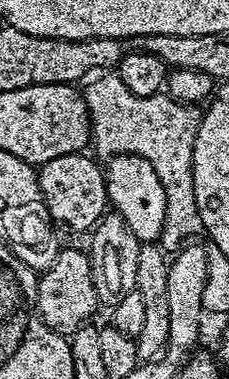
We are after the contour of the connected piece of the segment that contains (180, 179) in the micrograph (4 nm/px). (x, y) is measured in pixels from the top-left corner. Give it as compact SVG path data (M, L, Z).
M109 71L94 76L84 86L83 96L85 105L89 108L91 145L92 148L97 148L96 156L105 157L104 159L138 148L135 138L121 137L121 125L129 121L128 115L121 113L121 109L127 108L129 101L133 104L145 105L145 129L149 132L149 137L142 139L140 155L143 159L147 159L147 163L151 163L151 167L155 167L155 175L159 175L159 183L163 183L163 191L167 195L167 215L163 219L159 244L166 251L176 251L182 245L192 242L196 238L193 236L202 232L193 186L195 135L201 122L202 110L174 101L165 91L147 98L143 95L133 95L133 92Z

